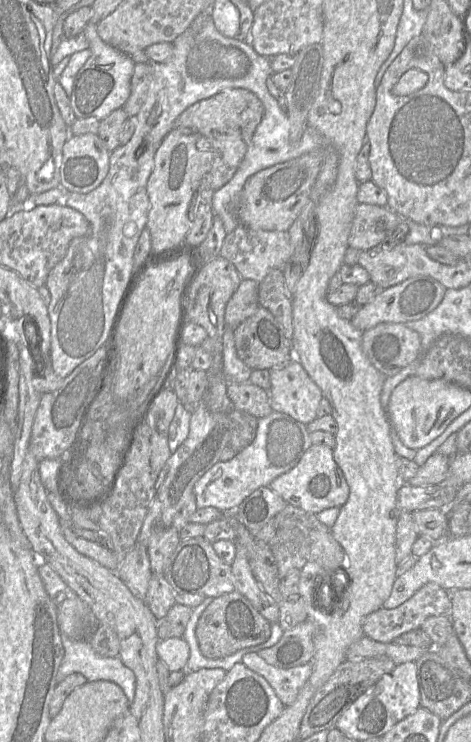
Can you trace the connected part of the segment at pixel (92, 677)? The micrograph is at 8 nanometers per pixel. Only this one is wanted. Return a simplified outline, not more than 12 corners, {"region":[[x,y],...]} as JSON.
{"region":[[63,633],[58,683],[73,673],[110,681],[132,704],[135,675],[119,656],[102,657],[89,641]]}

